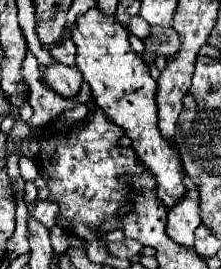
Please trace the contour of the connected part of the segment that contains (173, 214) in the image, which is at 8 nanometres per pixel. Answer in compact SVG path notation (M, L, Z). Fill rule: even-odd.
M184 175L184 183L188 187L188 193L182 197L178 205L168 209L168 223L166 223L166 235L174 239L178 245L192 249L194 247L194 229L202 223L200 219L200 207L198 207L198 189L190 181L188 175Z

